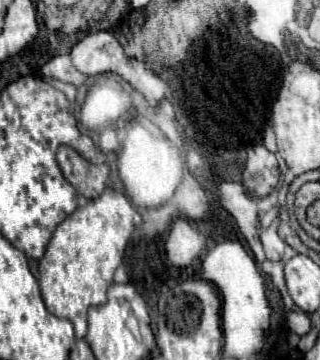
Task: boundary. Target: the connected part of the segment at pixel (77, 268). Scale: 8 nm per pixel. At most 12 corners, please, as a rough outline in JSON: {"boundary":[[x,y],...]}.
{"boundary":[[107,187],[39,261],[49,313],[87,333],[141,215]]}

